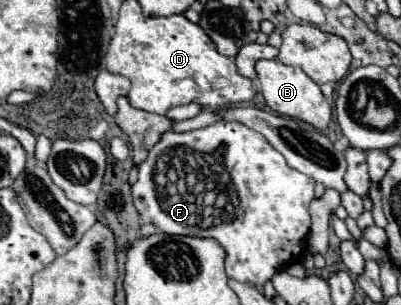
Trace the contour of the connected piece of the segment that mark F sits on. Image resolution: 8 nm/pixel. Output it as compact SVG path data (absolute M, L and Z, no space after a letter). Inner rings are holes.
M216 121L188 133L166 131L150 149L148 159L140 165L138 181L132 185L132 197L136 211L150 219L158 231L216 239L228 253L226 275L240 283L262 287L276 271L304 259L310 233L308 205L314 199L314 179L288 167L282 153L278 153L258 131L238 121ZM204 195L216 197L214 203L200 205Z

